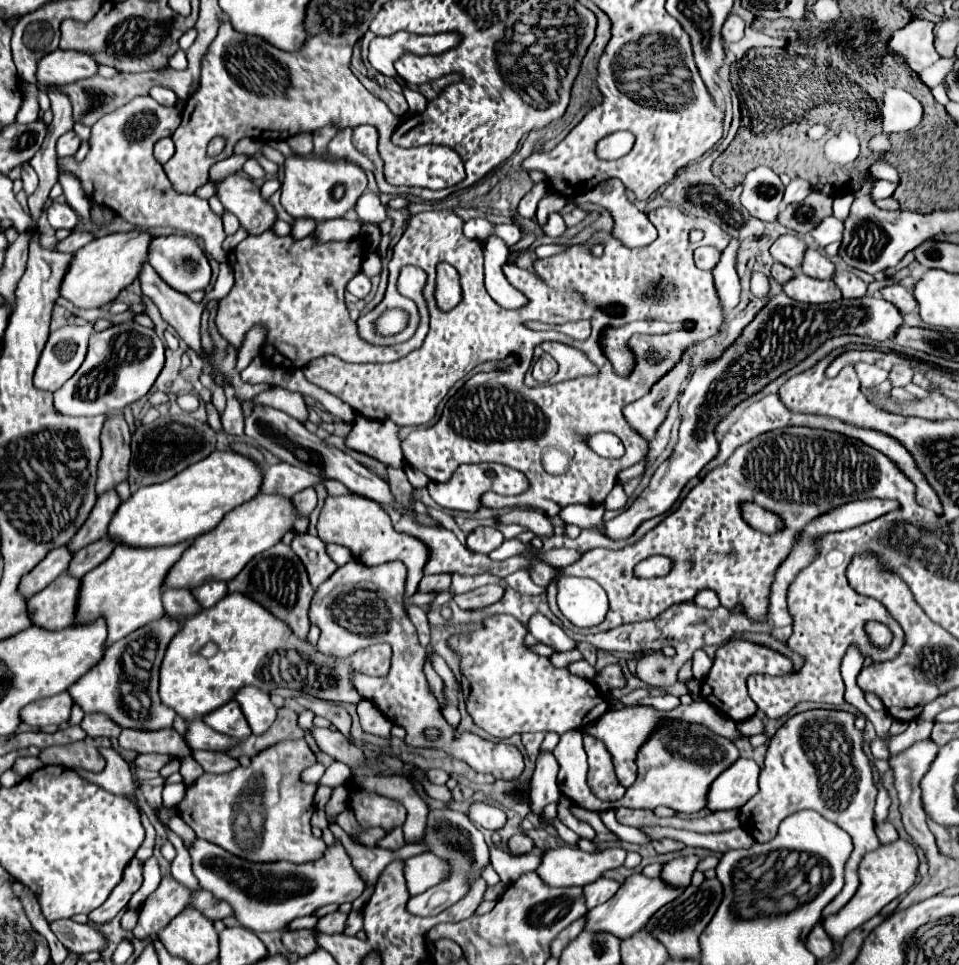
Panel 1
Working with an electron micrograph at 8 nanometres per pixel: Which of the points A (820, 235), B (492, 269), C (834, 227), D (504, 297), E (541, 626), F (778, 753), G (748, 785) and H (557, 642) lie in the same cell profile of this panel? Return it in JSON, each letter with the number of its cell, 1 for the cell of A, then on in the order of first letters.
{"A":1,"B":2,"C":1,"D":2,"E":3,"F":4,"G":5,"H":3}

